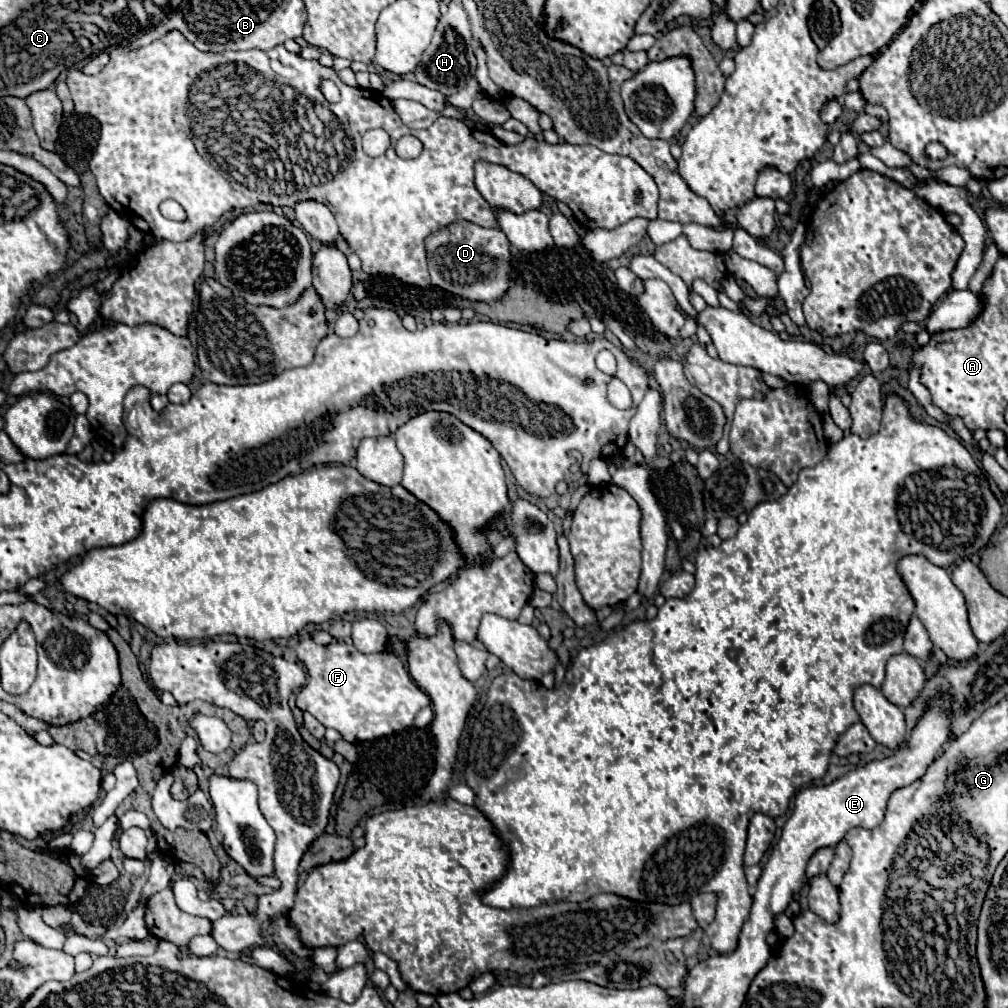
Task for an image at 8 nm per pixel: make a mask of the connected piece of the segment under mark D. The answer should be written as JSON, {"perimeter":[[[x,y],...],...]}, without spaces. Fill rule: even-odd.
{"perimeter":[[[460,220],[426,238],[432,284],[472,302],[494,302],[510,288],[510,240],[500,228],[482,228]]]}

